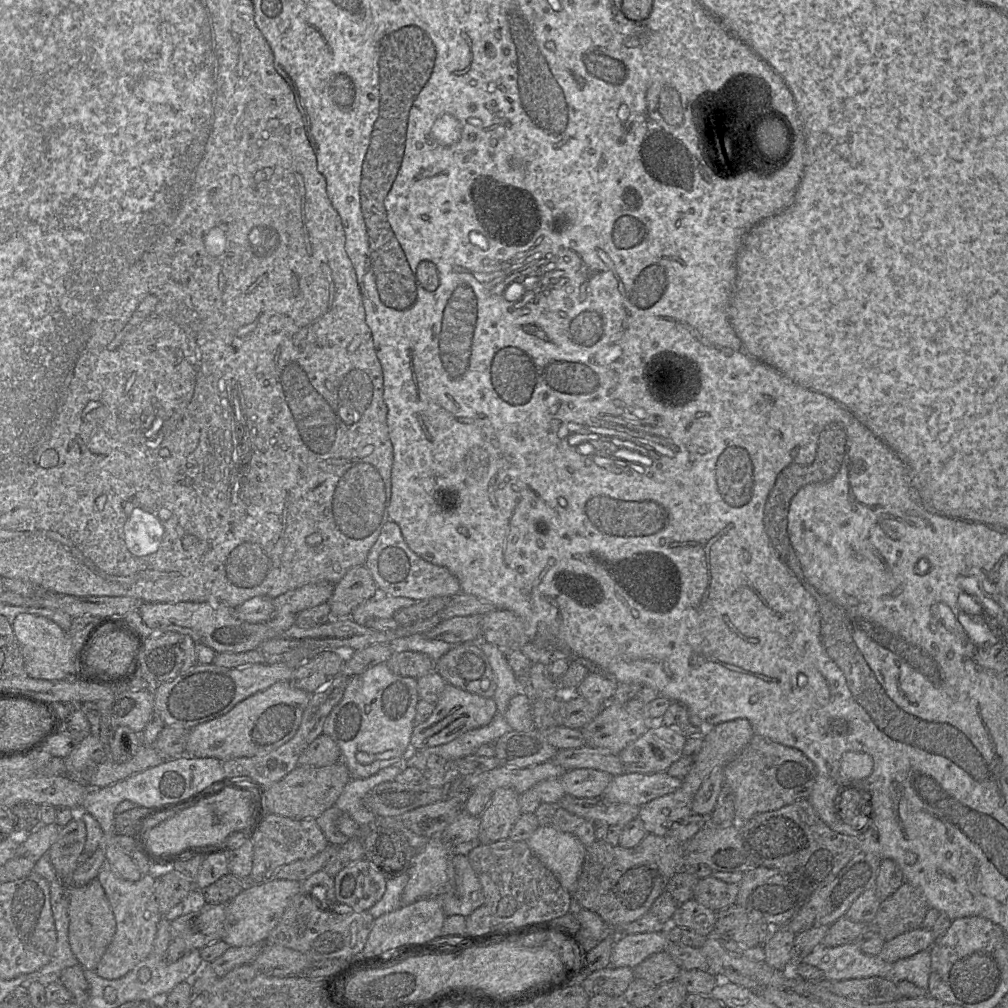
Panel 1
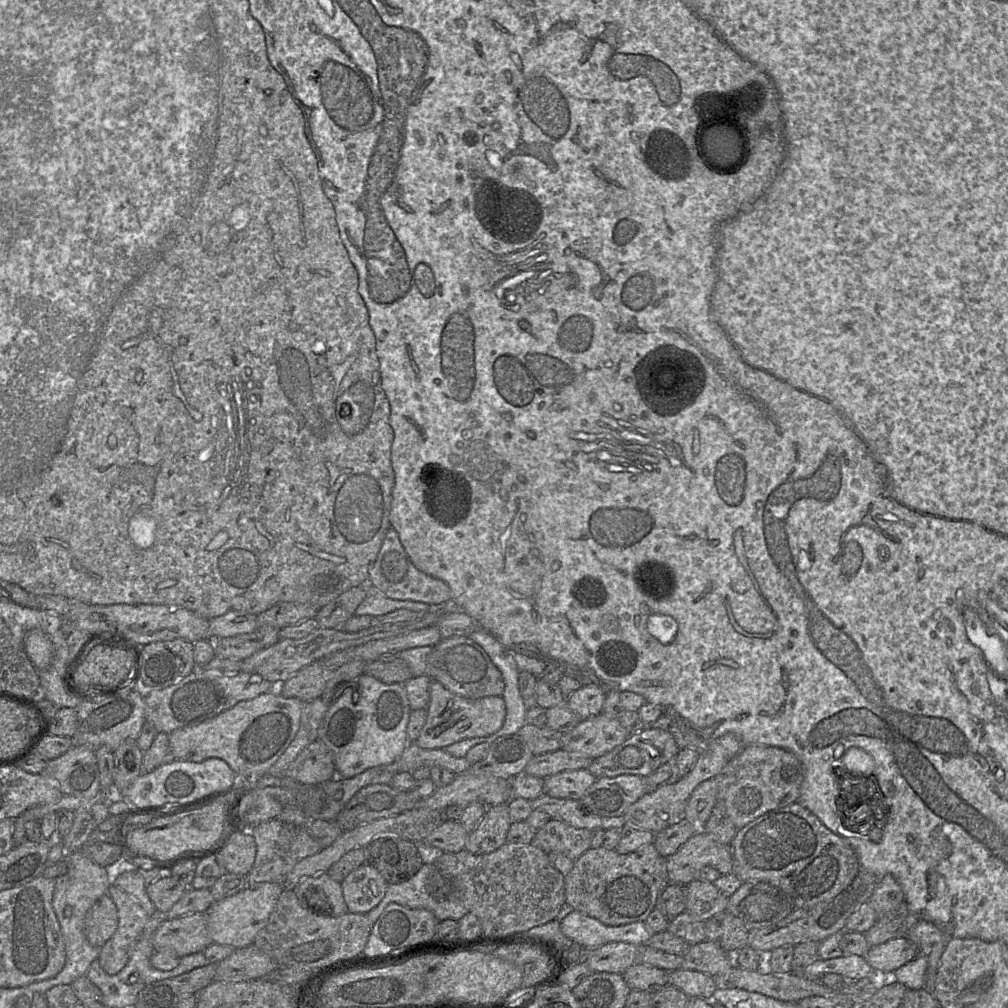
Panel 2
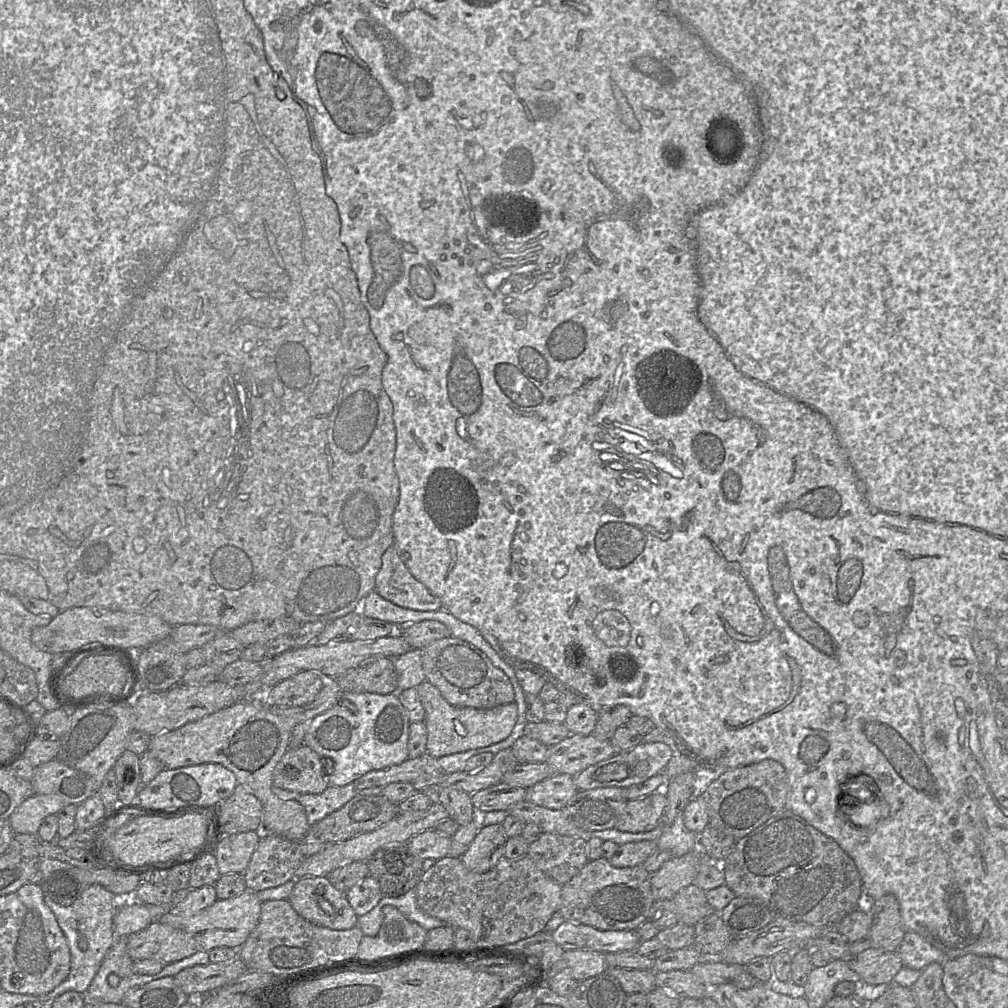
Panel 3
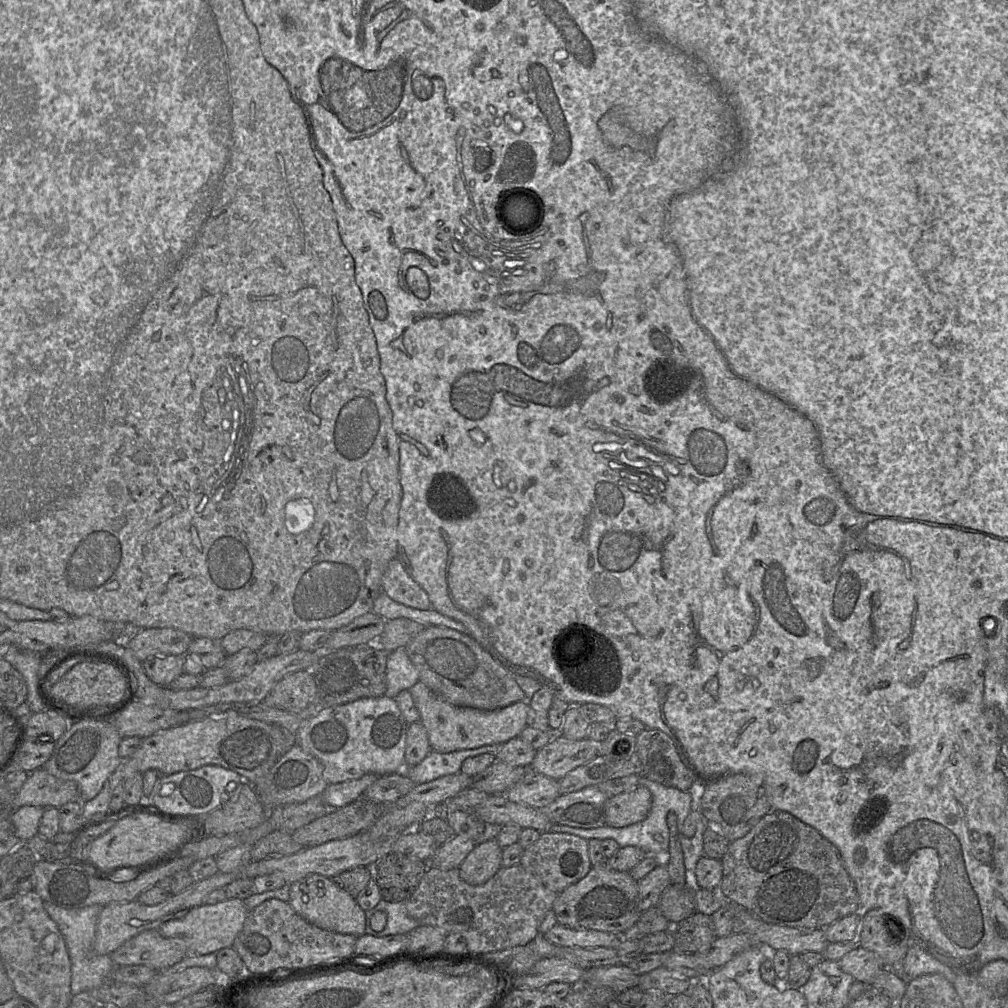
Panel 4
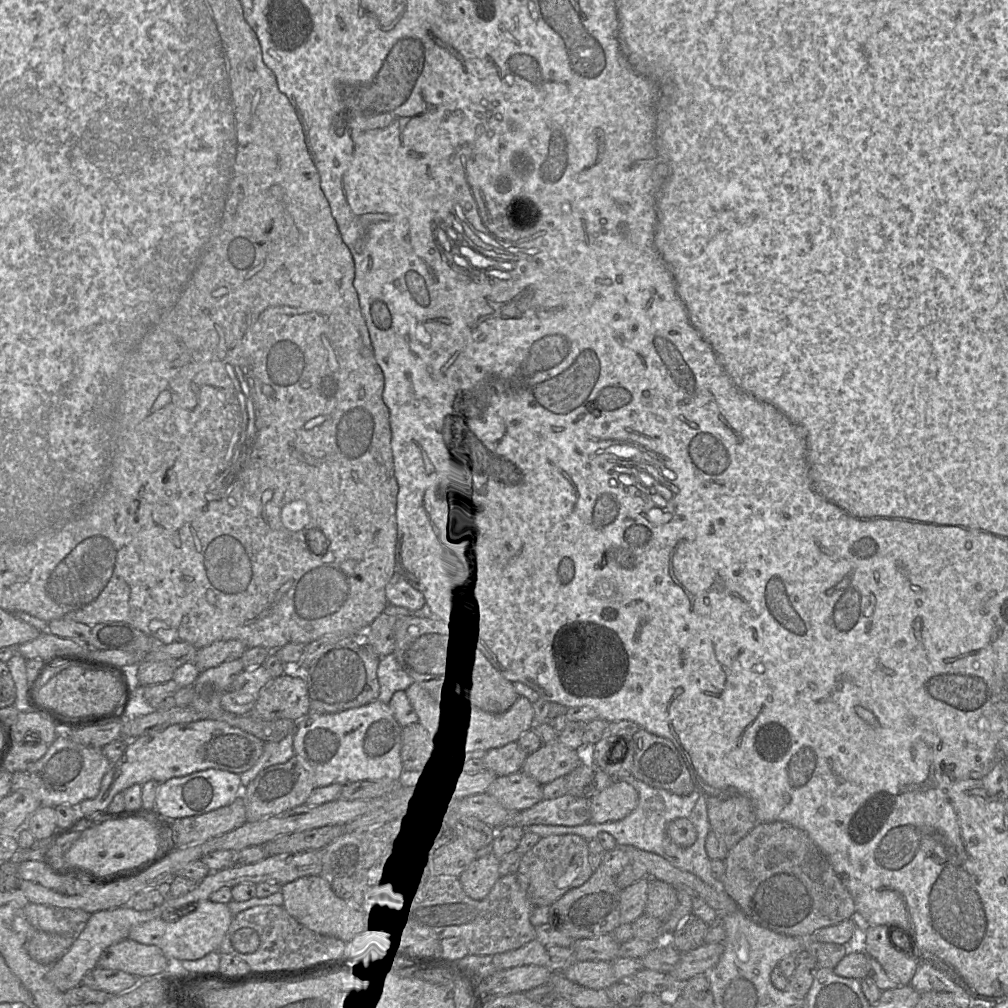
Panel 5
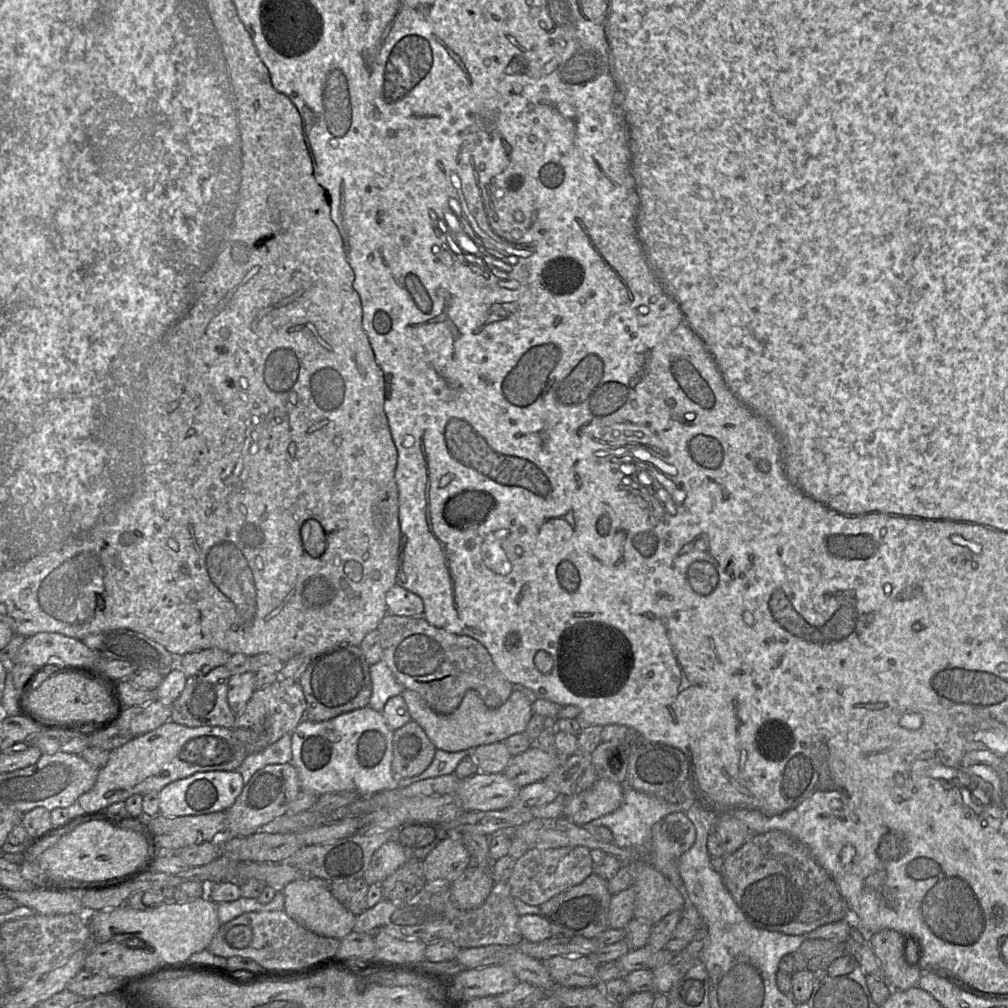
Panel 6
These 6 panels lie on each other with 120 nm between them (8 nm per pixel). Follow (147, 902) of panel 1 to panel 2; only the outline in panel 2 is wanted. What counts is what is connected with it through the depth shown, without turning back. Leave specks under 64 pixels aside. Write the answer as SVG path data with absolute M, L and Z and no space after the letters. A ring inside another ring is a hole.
M115 884L110 885L107 894L117 907L118 927L101 948L98 959L101 968L107 974L115 975L126 966L131 950L150 916L129 894Z

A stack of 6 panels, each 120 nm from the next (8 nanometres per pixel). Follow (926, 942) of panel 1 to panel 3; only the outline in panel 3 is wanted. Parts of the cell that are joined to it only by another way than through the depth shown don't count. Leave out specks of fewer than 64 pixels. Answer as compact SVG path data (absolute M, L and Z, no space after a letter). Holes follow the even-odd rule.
M870 947L848 958L849 966L860 979L869 984L891 984L897 972L904 966L898 953Z

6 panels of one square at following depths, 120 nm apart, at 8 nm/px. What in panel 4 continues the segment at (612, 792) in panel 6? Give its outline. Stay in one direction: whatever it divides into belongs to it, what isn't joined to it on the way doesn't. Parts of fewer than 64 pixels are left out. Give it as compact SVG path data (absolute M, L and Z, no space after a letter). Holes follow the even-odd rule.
M644 786L609 797L605 804L606 824L621 828L643 821L652 807L652 793Z

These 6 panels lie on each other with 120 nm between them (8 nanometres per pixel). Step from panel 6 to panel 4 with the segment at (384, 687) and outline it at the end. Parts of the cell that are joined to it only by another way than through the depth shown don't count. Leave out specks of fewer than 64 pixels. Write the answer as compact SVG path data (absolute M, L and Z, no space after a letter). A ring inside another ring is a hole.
M405 647L388 654L385 696L395 698L401 691L409 690L418 681L419 672L410 660Z

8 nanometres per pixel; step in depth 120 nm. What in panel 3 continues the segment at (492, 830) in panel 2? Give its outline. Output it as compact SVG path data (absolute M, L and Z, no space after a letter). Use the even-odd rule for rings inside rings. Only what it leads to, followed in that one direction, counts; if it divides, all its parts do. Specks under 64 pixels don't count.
M502 824L481 826L460 858L469 870L476 873L488 872L504 856L507 839Z

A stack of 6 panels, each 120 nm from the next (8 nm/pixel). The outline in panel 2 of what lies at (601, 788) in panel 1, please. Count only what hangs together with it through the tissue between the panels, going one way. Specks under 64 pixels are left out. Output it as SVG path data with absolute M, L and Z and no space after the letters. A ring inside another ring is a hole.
M587 769L563 771L544 778L544 794L554 798L580 800L596 780Z

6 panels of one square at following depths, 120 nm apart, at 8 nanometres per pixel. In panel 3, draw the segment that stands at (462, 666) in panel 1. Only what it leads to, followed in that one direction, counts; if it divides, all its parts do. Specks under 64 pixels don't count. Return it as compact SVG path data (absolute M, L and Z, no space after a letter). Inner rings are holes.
M448 636L420 649L425 680L434 685L449 704L455 707L490 709L515 701L509 677L470 642Z

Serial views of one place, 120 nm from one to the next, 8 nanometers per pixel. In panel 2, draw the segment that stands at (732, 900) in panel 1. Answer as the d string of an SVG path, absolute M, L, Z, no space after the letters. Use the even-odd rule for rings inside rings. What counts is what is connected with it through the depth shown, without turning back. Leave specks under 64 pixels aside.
M695 879L686 885L686 911L706 921L726 910L728 898L713 882Z

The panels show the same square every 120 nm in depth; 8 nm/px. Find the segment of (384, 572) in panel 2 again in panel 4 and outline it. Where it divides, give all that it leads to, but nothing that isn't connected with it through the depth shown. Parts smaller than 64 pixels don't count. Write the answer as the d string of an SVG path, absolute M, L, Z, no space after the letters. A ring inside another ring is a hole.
M394 558L382 578L382 591L393 601L418 610L430 610L427 593L407 573L401 562Z

